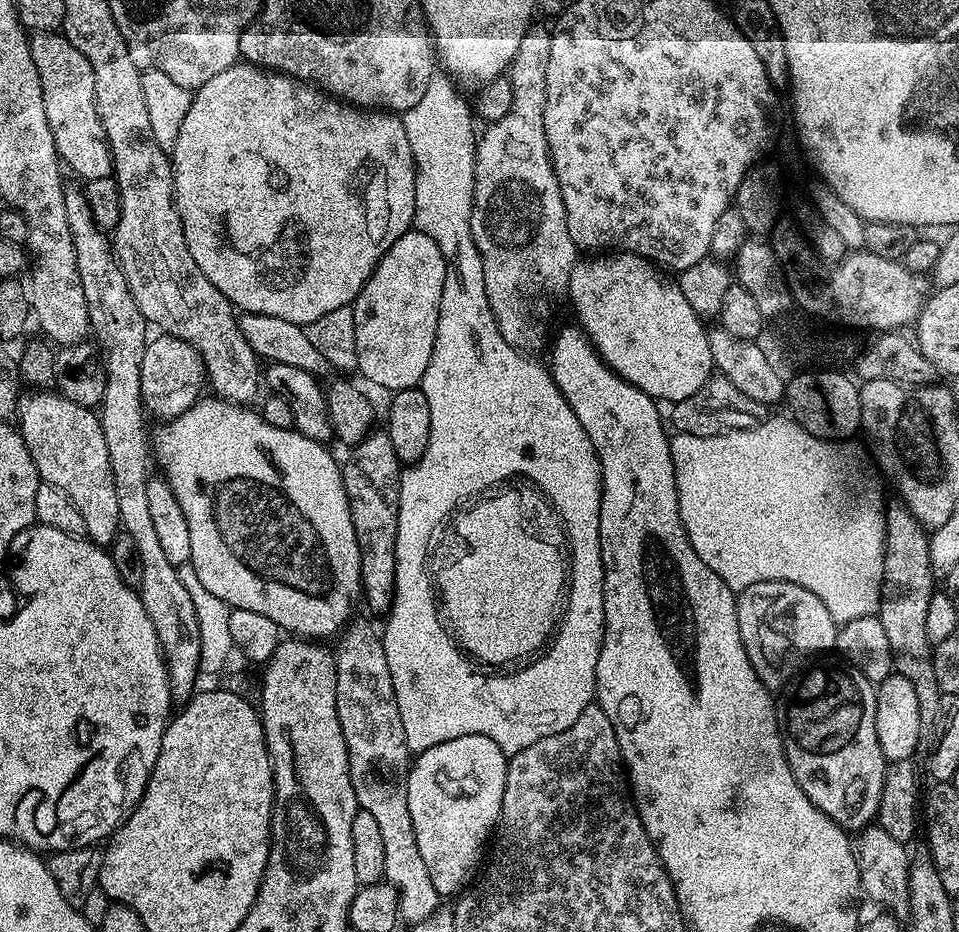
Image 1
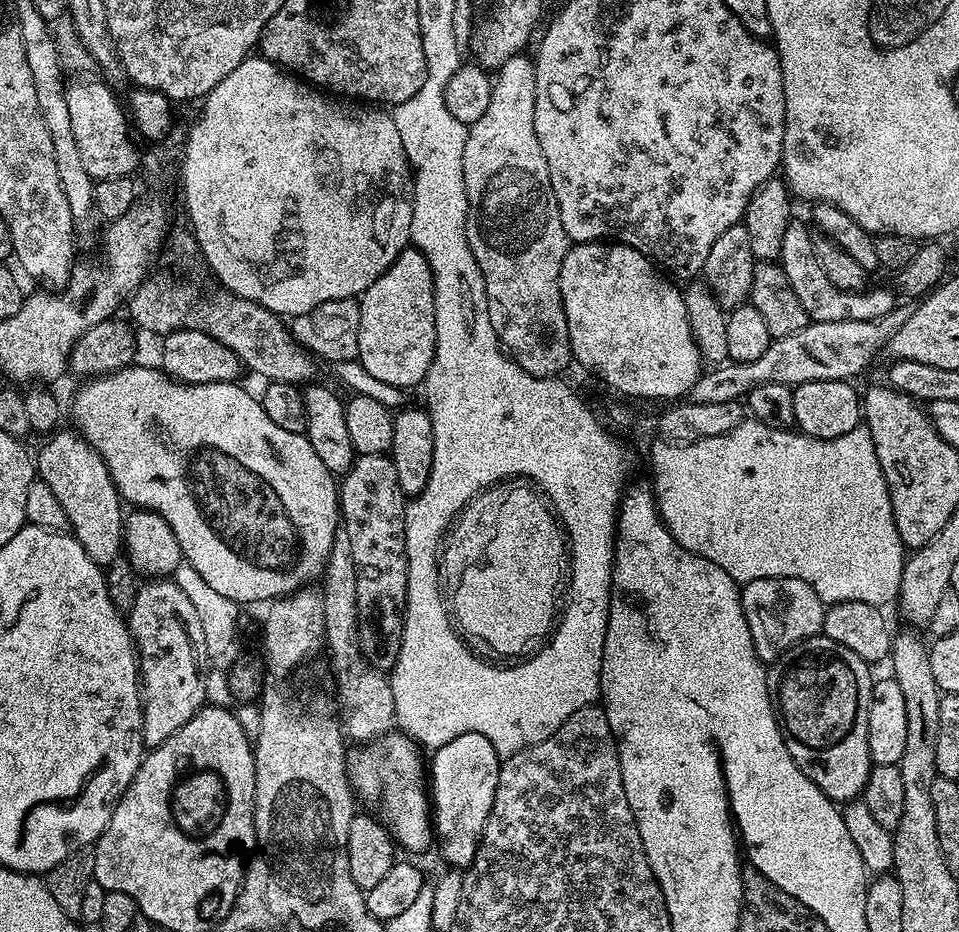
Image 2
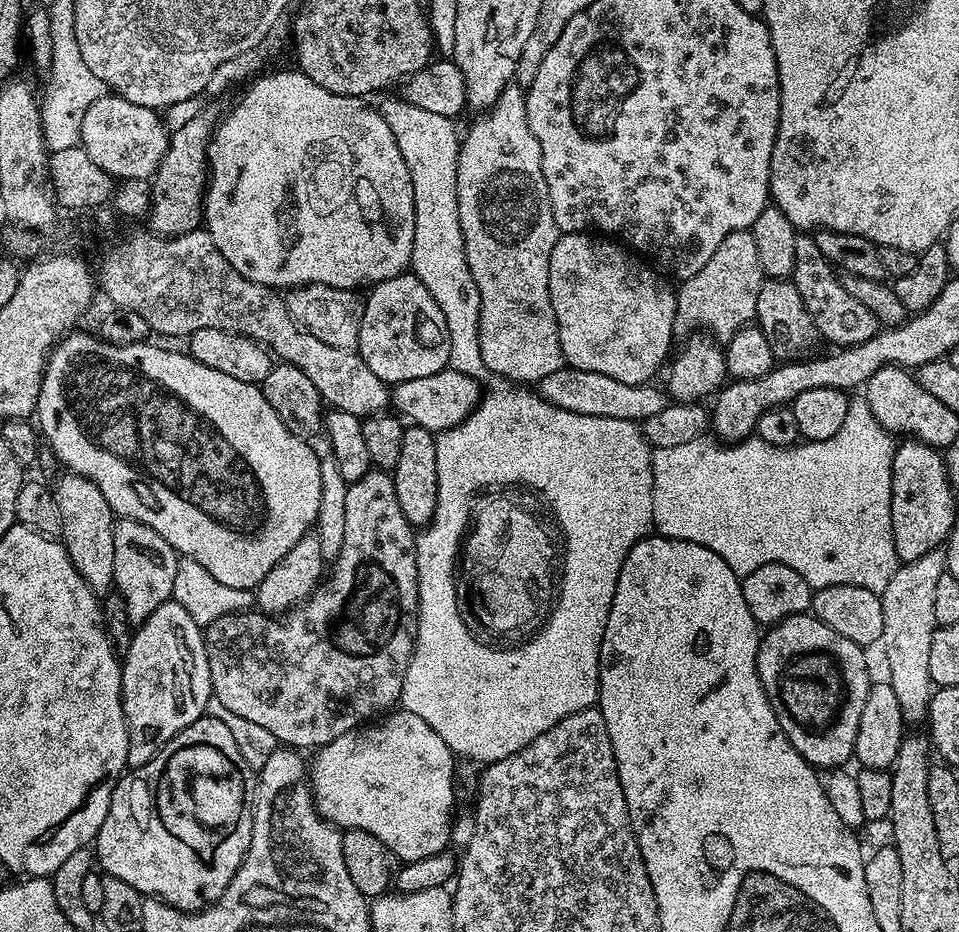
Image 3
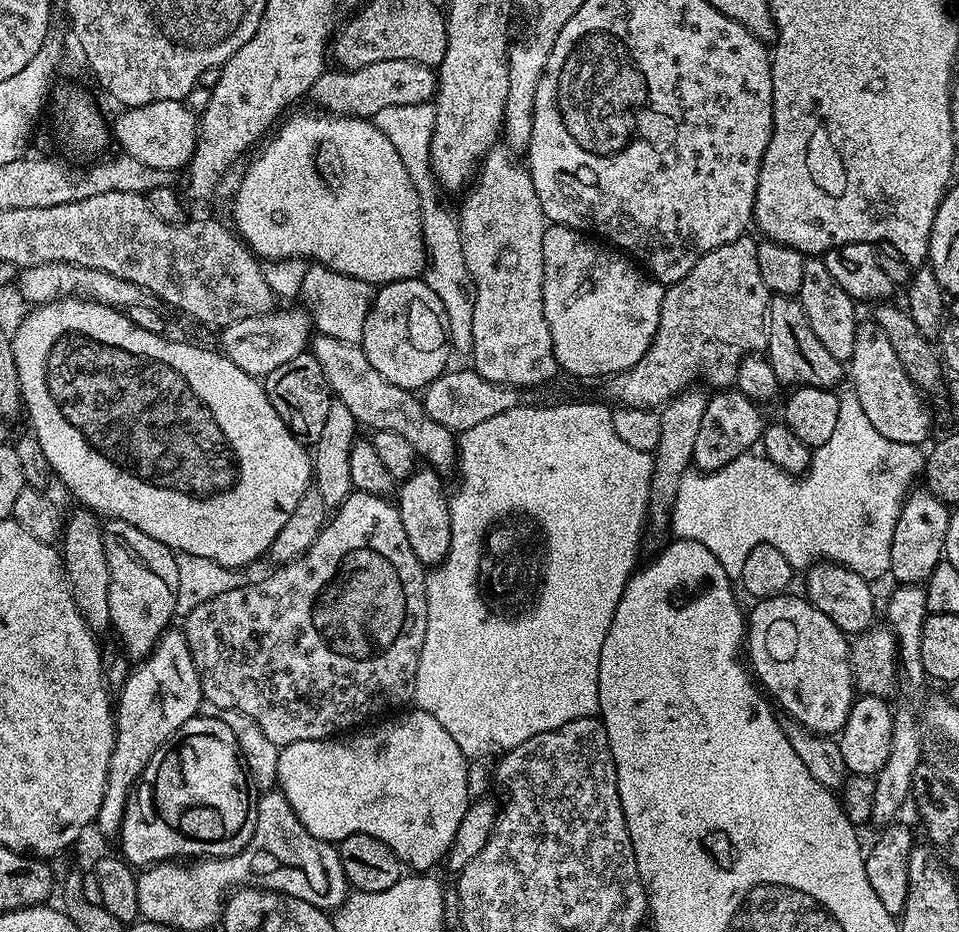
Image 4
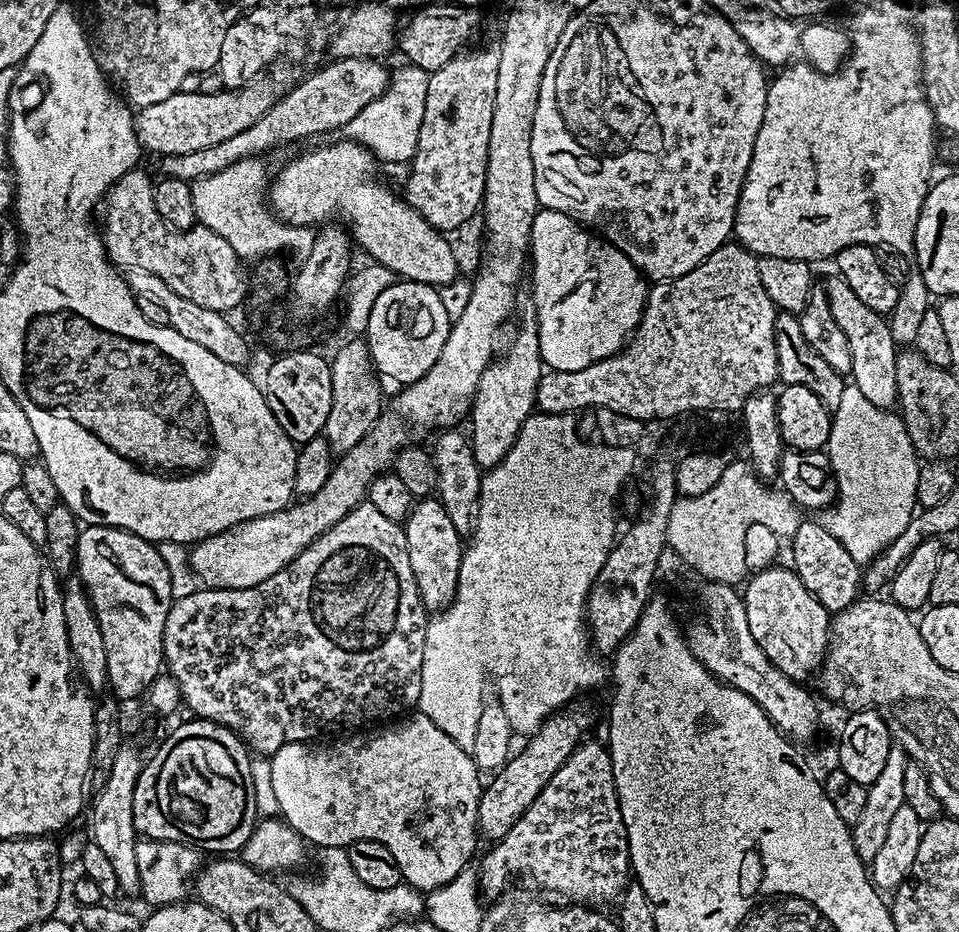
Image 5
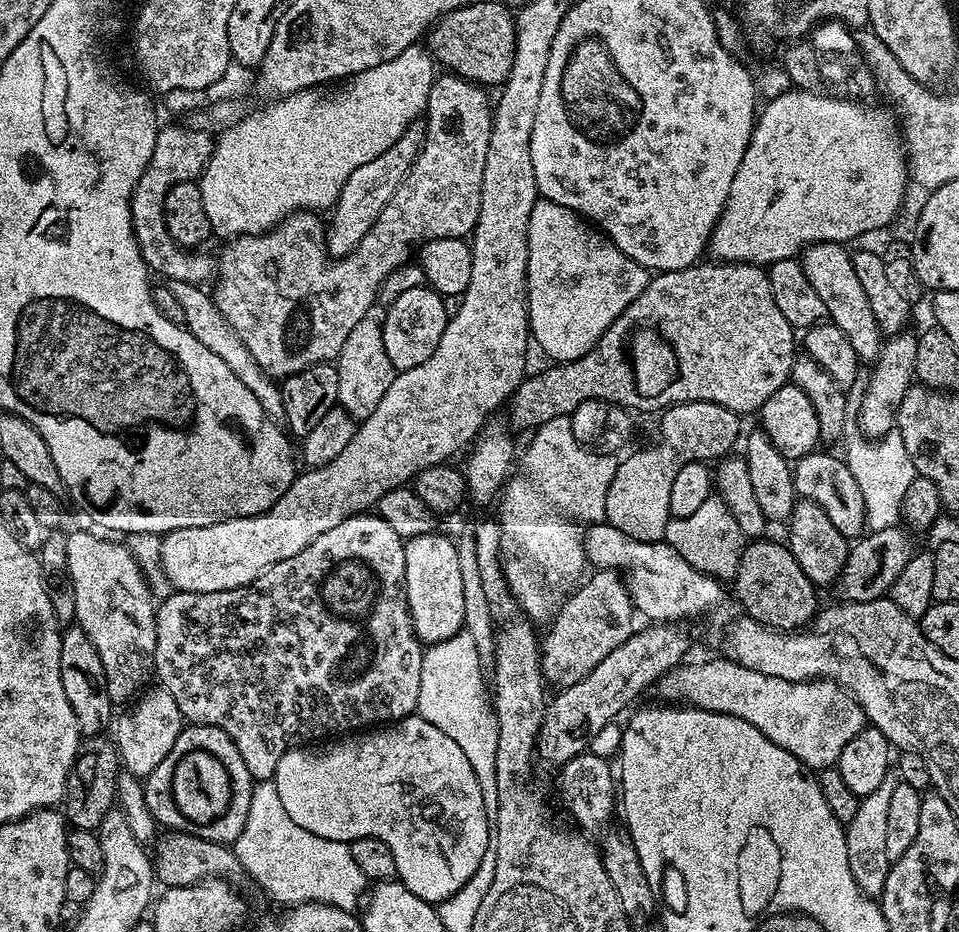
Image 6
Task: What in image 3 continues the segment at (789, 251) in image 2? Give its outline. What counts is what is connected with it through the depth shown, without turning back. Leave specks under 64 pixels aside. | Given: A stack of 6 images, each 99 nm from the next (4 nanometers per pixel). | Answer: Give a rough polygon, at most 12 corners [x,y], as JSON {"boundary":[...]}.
{"boundary":[[797,235],[792,284],[820,340],[853,348],[878,325],[818,250]]}

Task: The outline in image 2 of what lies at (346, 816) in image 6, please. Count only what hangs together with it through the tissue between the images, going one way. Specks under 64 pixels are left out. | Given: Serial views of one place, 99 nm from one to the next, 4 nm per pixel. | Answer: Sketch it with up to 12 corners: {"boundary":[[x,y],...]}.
{"boundary":[[399,730],[348,752],[401,849],[434,844],[426,760]]}

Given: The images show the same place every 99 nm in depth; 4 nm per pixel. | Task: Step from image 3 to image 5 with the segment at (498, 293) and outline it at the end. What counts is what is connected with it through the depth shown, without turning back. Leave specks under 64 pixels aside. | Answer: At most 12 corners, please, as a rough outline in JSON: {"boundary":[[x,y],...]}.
{"boundary":[[535,311],[486,366],[470,409],[481,470],[506,458],[545,374]]}

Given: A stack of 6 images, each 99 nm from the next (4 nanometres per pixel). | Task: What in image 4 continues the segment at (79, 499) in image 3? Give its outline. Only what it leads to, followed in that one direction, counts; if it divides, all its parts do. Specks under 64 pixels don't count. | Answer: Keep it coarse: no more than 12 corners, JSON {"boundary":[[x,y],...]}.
{"boundary":[[101,517],[62,524],[68,589],[94,634],[108,632],[110,568]]}

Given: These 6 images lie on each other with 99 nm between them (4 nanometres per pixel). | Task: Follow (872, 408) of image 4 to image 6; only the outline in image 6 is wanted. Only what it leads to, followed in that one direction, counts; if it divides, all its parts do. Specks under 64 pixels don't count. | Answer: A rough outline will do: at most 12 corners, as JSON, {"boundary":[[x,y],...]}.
{"boundary":[[811,244],[799,262],[827,319],[861,362],[882,333],[842,244]]}

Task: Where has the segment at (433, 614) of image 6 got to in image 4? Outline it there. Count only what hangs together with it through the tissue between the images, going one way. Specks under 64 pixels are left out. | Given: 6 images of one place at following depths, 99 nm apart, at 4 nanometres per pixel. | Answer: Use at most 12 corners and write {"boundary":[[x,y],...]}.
{"boundary":[[427,466],[394,496],[410,550],[435,566],[450,550],[450,496]]}

